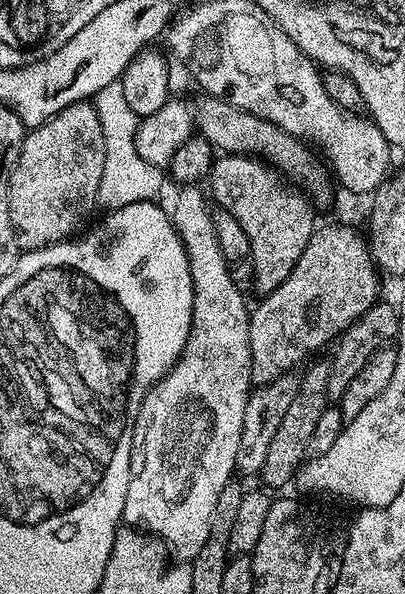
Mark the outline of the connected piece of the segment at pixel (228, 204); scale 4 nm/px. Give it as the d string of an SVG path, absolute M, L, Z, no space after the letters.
M245 154L219 155L210 169L209 184L213 203L232 214L247 234L250 262L254 268L253 287L258 287L262 294L276 290L276 286L292 274L314 233L316 221L306 202L307 197L287 183L271 165Z

